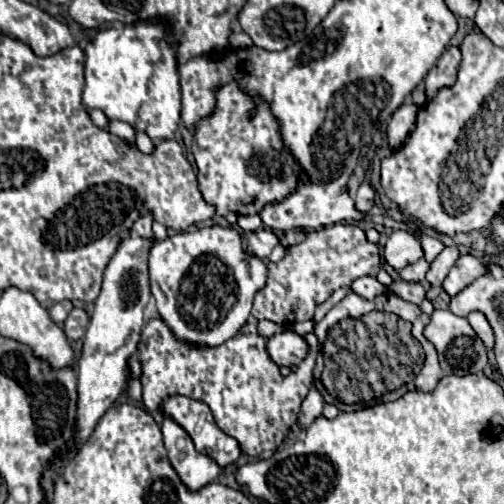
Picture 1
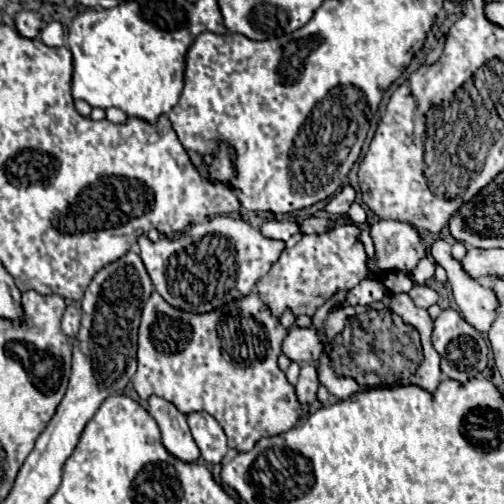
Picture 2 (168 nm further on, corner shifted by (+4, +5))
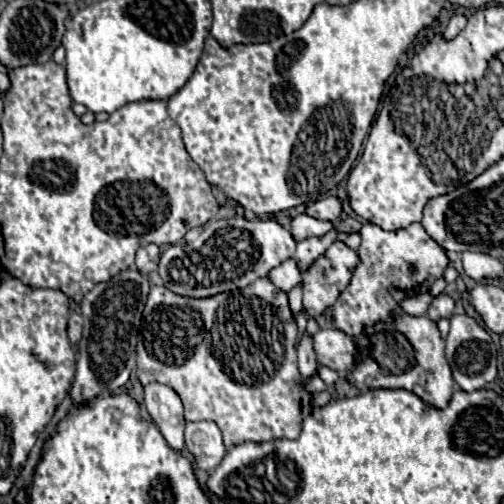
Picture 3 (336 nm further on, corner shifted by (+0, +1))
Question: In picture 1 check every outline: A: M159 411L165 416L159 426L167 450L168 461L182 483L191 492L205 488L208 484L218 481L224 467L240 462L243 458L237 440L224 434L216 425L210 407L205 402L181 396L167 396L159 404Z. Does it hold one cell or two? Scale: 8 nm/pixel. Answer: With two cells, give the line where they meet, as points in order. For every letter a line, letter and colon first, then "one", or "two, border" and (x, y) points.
A: two, border (165, 417), (173, 419), (186, 432), (198, 451), (204, 452), (223, 467)

